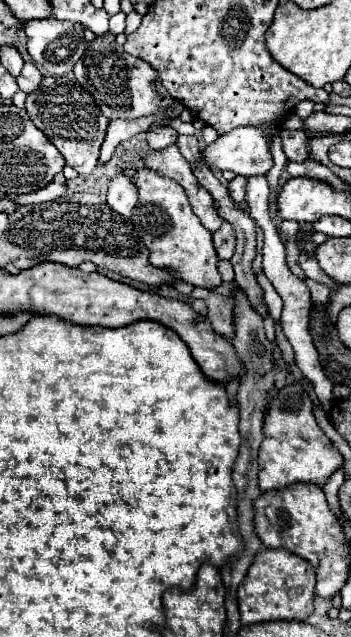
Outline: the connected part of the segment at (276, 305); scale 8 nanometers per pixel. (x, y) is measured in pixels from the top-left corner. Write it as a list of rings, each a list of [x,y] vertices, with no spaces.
[[[263,271],[257,274],[257,276],[258,283],[264,292],[264,300],[268,307],[268,311],[275,321],[279,321],[281,318],[283,301],[272,286],[272,283],[266,278]]]

